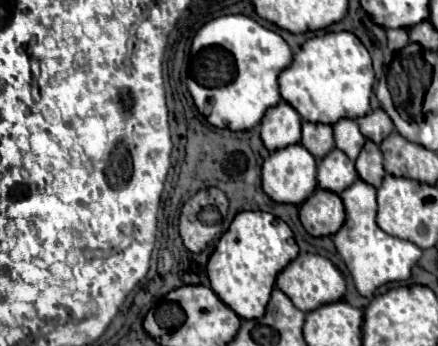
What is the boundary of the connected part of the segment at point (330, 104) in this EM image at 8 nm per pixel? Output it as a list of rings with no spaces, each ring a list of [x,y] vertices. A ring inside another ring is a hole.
[[[350,31],[326,33],[308,39],[294,55],[294,61],[280,73],[280,95],[304,121],[334,125],[338,119],[358,119],[370,113],[374,85],[372,59],[360,39]]]

